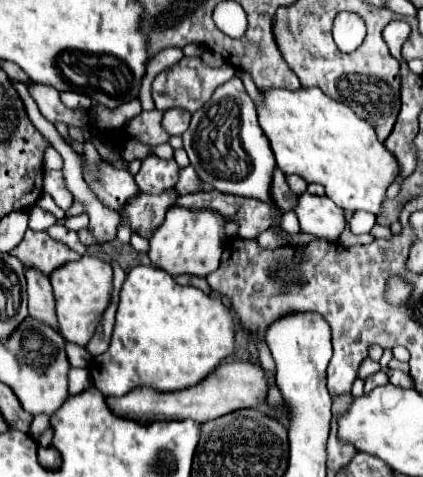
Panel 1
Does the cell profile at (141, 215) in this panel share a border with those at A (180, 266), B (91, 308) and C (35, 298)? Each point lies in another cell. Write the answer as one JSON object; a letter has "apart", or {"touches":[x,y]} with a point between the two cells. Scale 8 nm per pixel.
{"A":{"touches":[163,220]},"B":"apart","C":"apart"}

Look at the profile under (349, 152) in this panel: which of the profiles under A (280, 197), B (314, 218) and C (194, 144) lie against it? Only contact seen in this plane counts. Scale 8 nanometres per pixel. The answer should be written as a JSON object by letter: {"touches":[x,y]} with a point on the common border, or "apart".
{"A":{"touches":[281,170]},"B":{"touches":[336,204]},"C":{"touches":[265,136]}}

